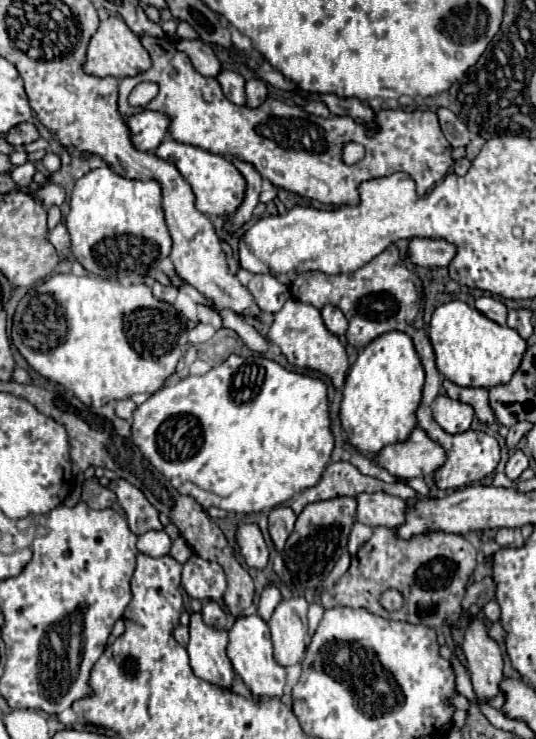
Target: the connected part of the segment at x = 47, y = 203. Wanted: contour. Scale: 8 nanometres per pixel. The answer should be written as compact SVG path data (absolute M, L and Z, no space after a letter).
M46 183L40 191L40 199L44 203L44 207L52 207L52 205L62 205L64 203L64 189L56 183Z

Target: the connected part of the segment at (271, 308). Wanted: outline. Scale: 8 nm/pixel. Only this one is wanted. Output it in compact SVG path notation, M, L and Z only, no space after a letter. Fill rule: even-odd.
M254 275L248 283L248 291L252 293L256 305L266 313L278 313L290 299L290 287L272 275Z

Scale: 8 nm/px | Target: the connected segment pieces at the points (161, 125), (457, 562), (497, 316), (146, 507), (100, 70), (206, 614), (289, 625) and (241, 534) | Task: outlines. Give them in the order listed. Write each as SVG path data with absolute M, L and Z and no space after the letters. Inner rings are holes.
M142 111L128 121L132 143L140 151L156 151L170 131L170 117L160 111Z
M376 527L372 539L364 543L356 553L356 559L348 573L342 575L340 585L328 589L322 595L322 601L326 609L338 605L366 607L374 615L408 623L422 623L438 629L442 623L454 623L460 617L462 597L466 593L466 583L474 567L476 549L462 535L436 531L432 535L428 533L402 539L394 529ZM388 589L396 589L404 597L404 605L394 613L386 613L380 603L382 593Z
M480 297L476 299L476 309L492 319L498 325L506 325L506 305L496 297Z
M118 477L118 479L110 481L108 489L112 489L116 493L118 503L122 505L122 509L126 513L126 519L128 519L132 533L142 535L142 533L152 531L152 529L156 529L156 531L164 529L164 525L158 519L158 511L150 505L150 501L144 497L144 493L138 487L134 487L126 479ZM140 519L144 519L142 525L138 523Z
M112 15L106 21L102 21L100 27L96 29L96 33L92 35L92 39L88 43L88 51L86 51L84 71L94 77L108 77L110 75L110 77L124 79L124 77L134 77L138 73L146 71L150 65L152 65L150 55L142 47L140 37L130 31L130 27L124 23L122 17Z
M208 601L202 607L202 617L206 619L208 625L212 625L214 629L226 629L228 627L228 613L224 611L224 607L216 601Z
M302 595L292 597L282 601L272 613L272 619L268 621L274 645L274 659L284 667L300 663L306 651L308 635L306 611L308 601Z
M240 523L236 527L236 543L240 547L240 555L244 557L248 567L264 569L268 565L268 545L262 537L262 531L254 523Z

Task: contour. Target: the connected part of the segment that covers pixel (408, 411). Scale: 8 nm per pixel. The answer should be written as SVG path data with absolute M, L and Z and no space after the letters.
M388 331L380 337L376 337L372 343L368 343L358 353L358 359L354 361L354 365L350 367L346 381L344 381L344 389L342 389L340 421L342 421L342 429L348 433L348 441L356 449L362 449L368 455L374 455L384 445L408 439L410 431L416 425L416 409L420 405L422 385L424 385L424 367L422 367L422 361L414 349L412 339L406 333Z

